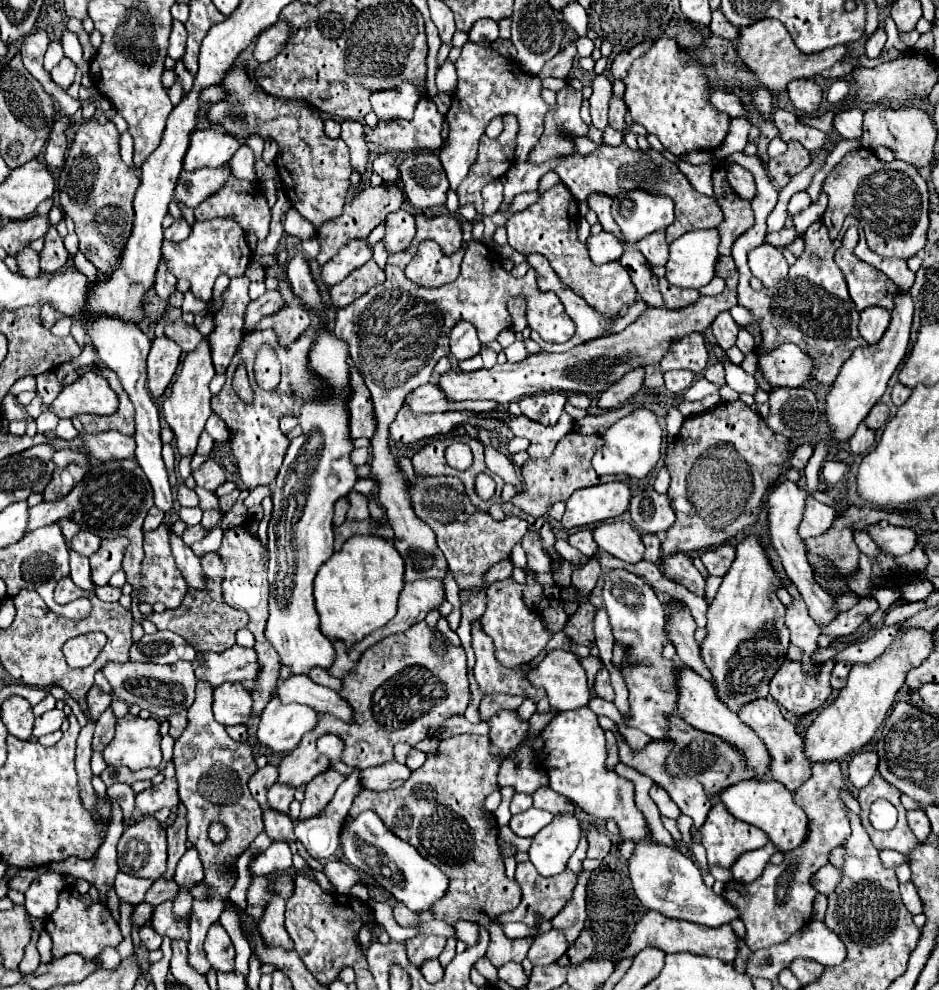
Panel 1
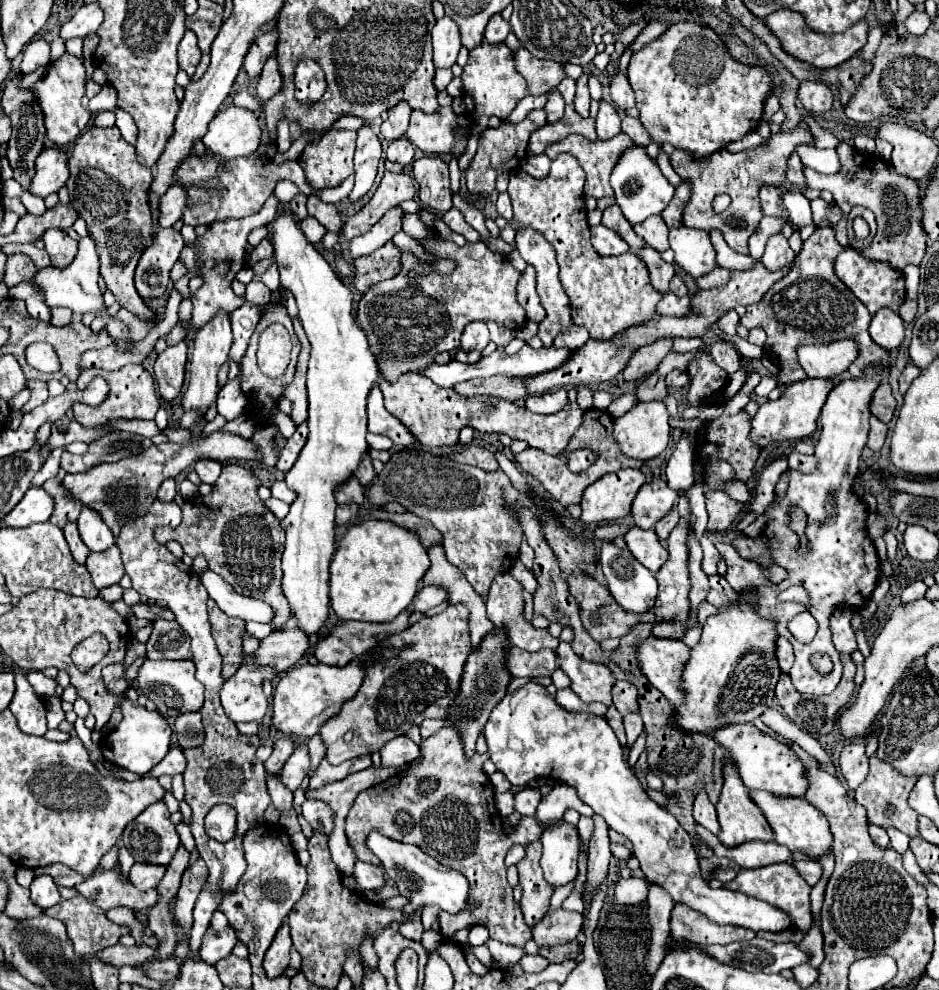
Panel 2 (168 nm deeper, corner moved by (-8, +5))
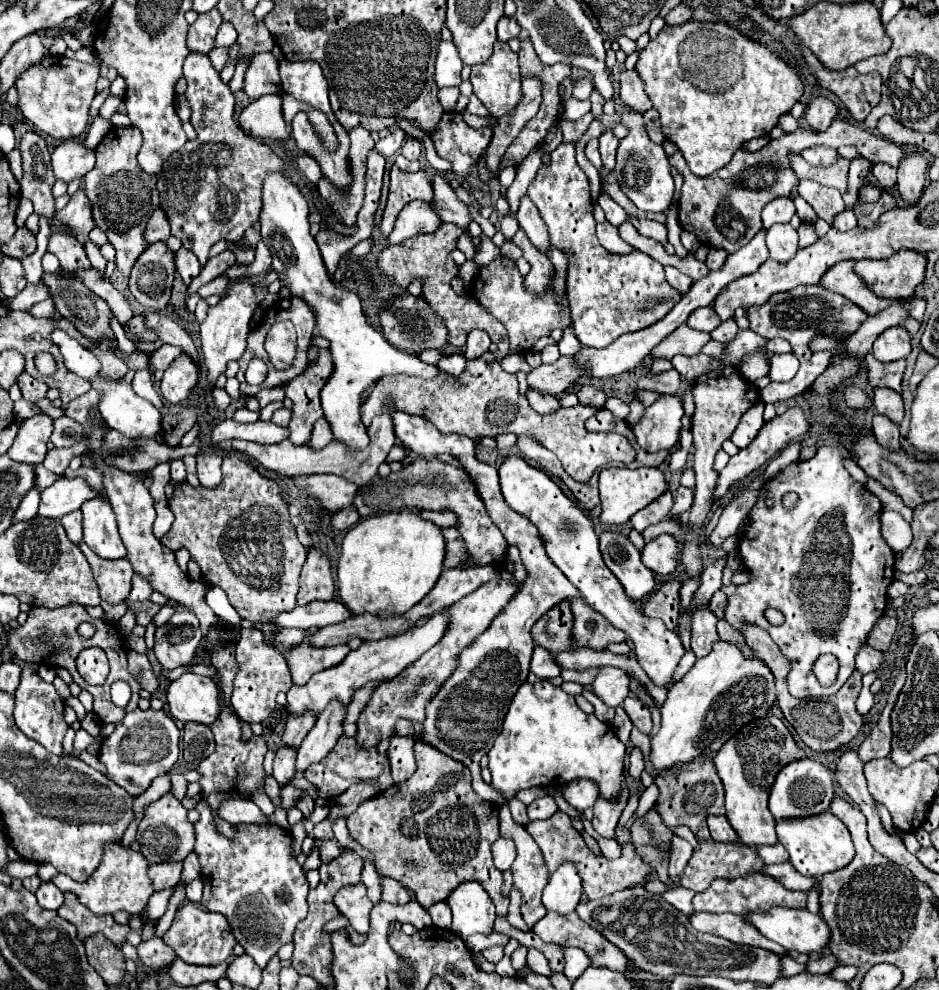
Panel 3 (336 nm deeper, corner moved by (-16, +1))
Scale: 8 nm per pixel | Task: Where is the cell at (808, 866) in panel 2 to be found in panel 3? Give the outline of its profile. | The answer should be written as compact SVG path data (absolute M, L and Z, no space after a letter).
M782 862L782 864L770 864L770 866L764 866L760 870L760 874L766 874L766 876L772 876L774 880L778 880L780 884L784 884L784 888L788 890L810 890L814 886L814 878L808 878L808 876L800 876L800 872L792 870L792 864L790 862Z

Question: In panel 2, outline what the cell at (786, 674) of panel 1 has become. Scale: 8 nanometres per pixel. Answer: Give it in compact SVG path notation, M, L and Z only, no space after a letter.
M846 656L842 660L842 666L844 666L844 674L842 674L842 680L838 684L838 688L828 694L828 696L804 696L802 692L796 692L796 688L792 688L792 680L788 680L788 674L782 672L780 674L780 680L776 684L776 698L778 702L782 704L784 712L788 714L788 718L792 722L796 722L800 728L808 730L812 736L822 736L822 734L828 734L832 728L834 728L834 720L836 720L836 714L840 712L840 708L844 708L850 698L852 698L852 692L854 692L854 672L856 672L856 666L852 662L850 656Z

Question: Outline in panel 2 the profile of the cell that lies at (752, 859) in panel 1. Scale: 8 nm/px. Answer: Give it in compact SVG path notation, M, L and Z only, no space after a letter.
M696 824L696 836L712 848L712 852L720 858L728 858L732 862L736 862L740 868L752 870L752 868L762 868L762 866L770 866L776 862L788 862L792 852L788 852L788 848L776 844L776 842L744 842L736 848L726 848L716 834L710 834L708 828L704 828L702 824Z

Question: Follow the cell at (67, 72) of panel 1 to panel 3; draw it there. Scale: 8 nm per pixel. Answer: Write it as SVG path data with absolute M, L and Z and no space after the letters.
M46 56L22 72L16 80L18 110L36 130L50 134L56 140L78 138L86 132L90 116L88 106L96 96L98 64L82 64L66 56Z

